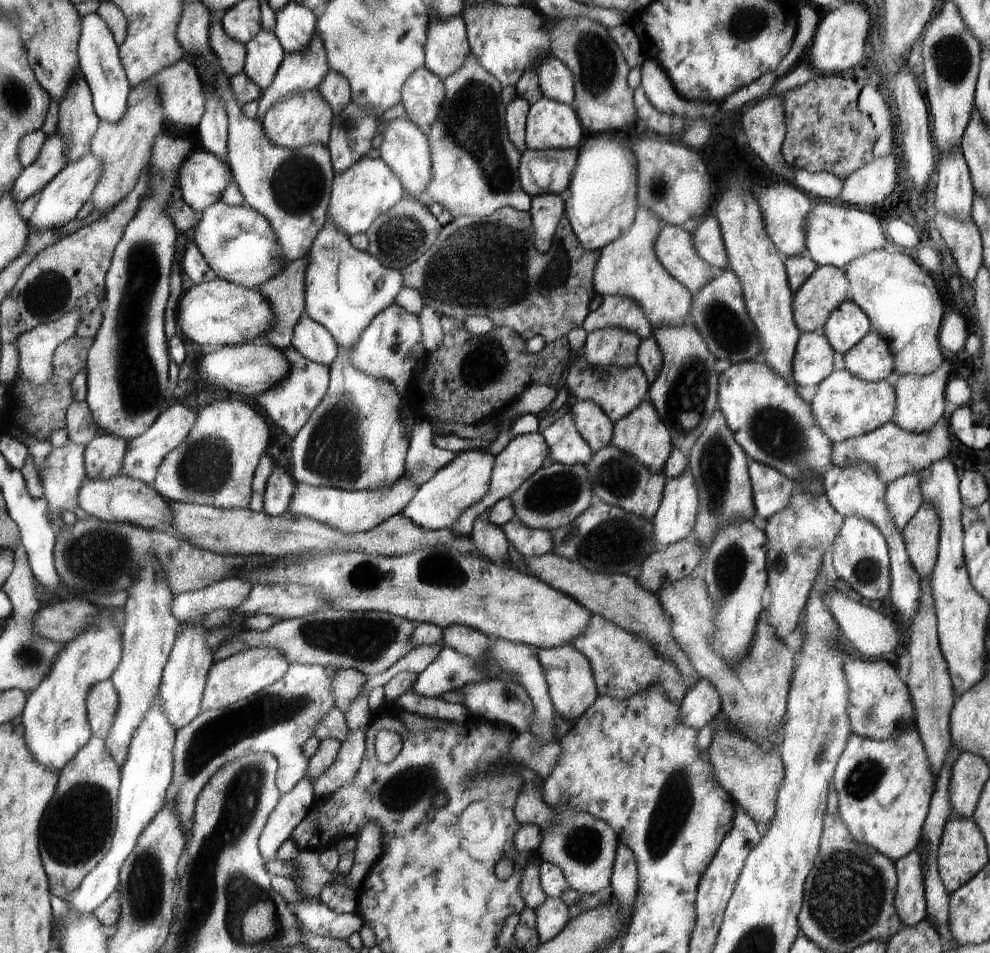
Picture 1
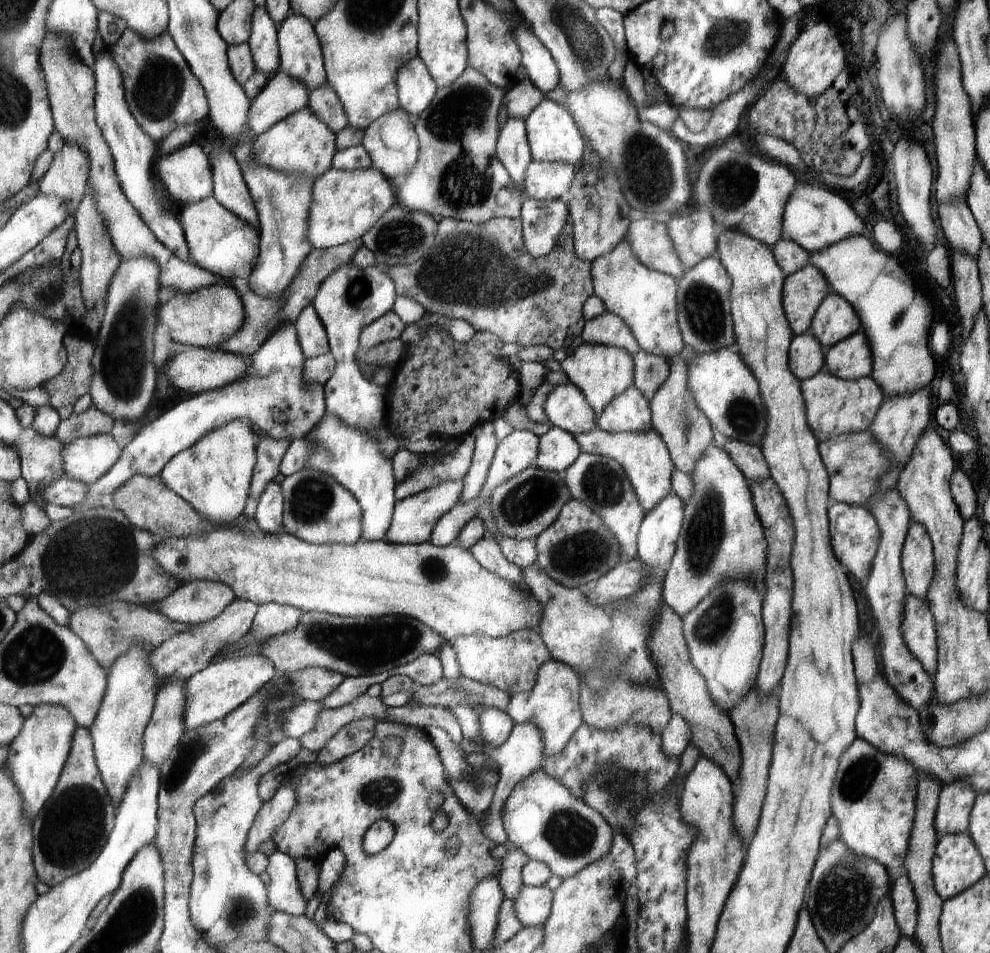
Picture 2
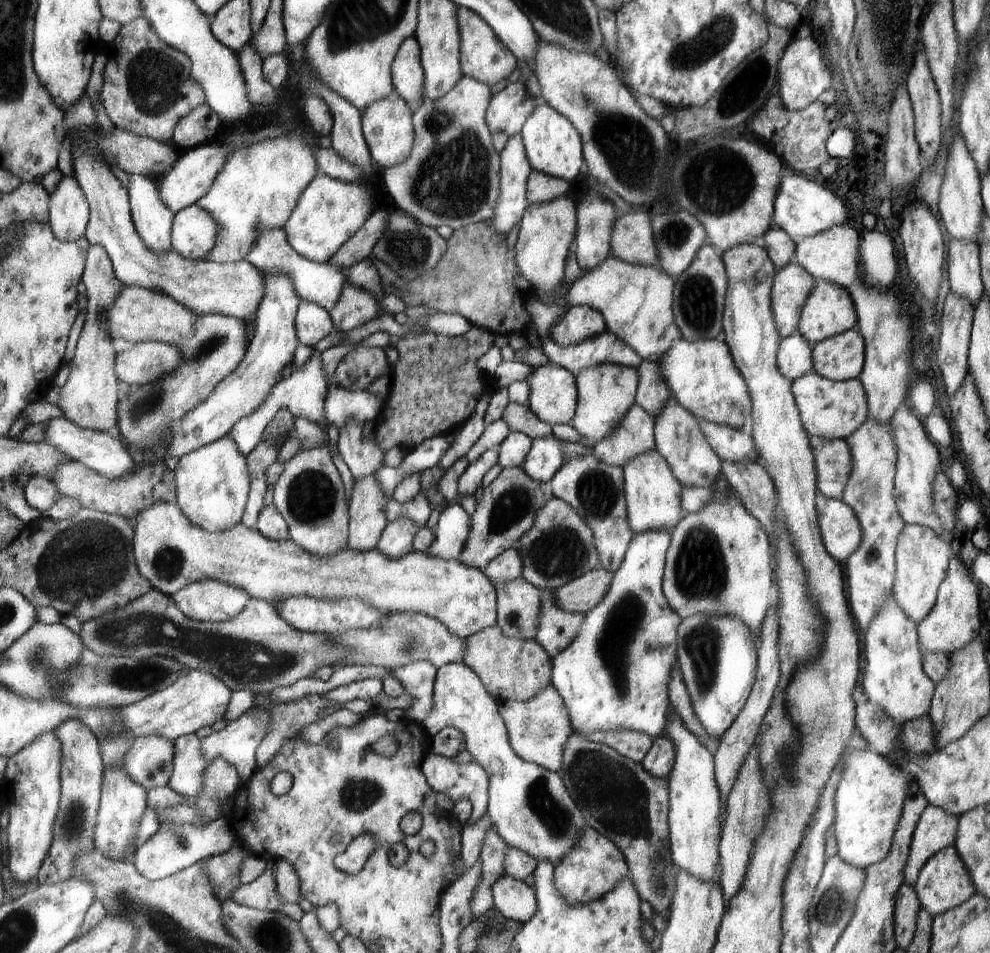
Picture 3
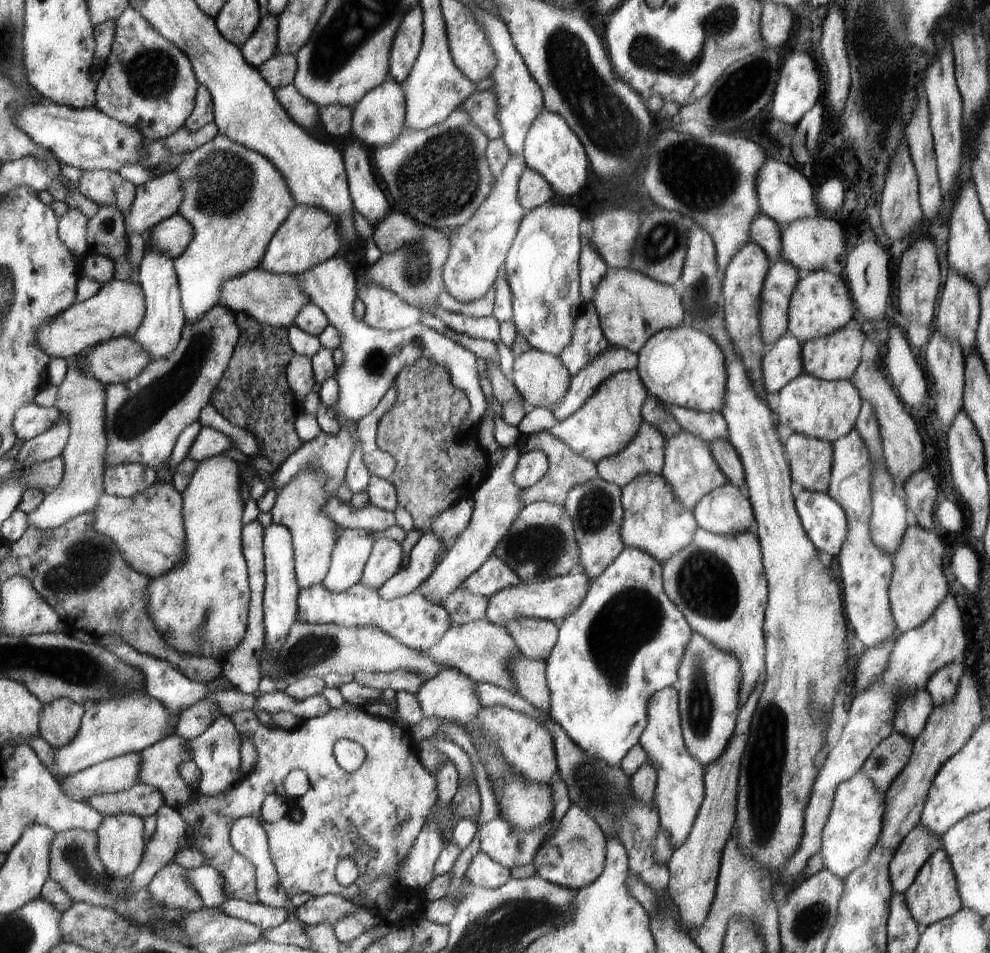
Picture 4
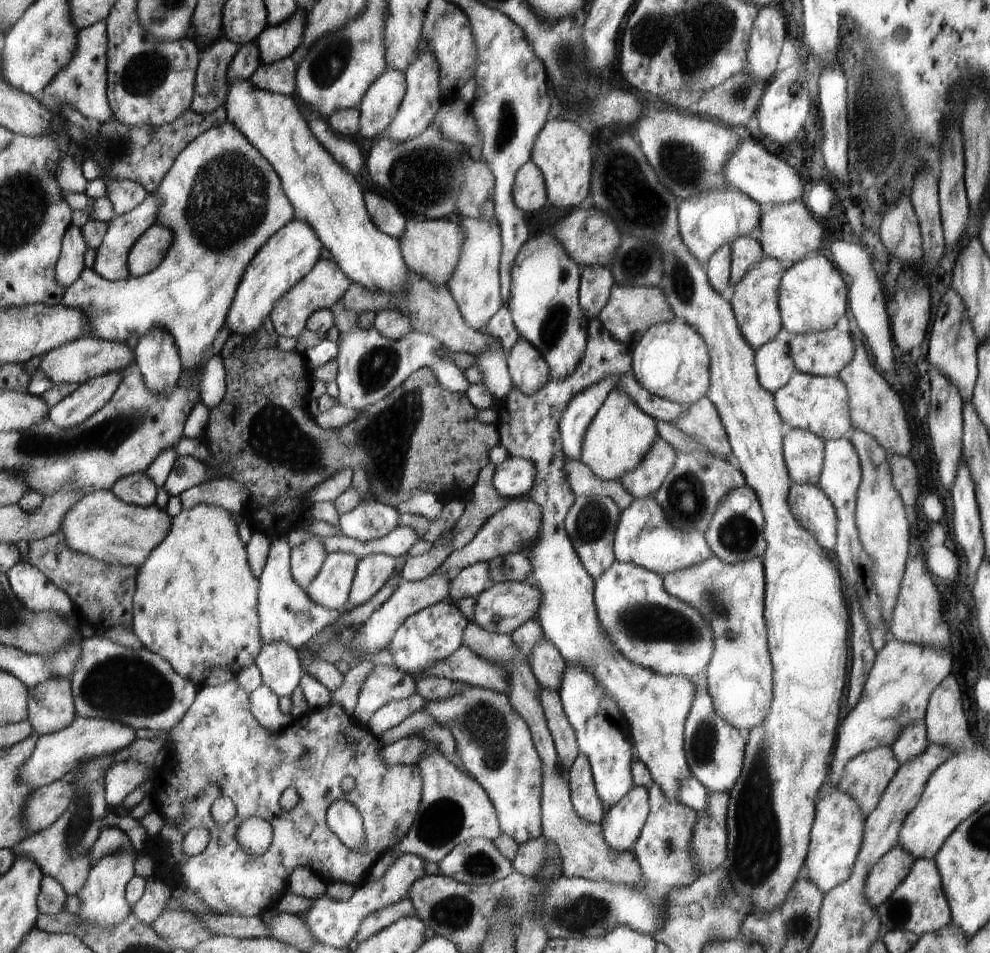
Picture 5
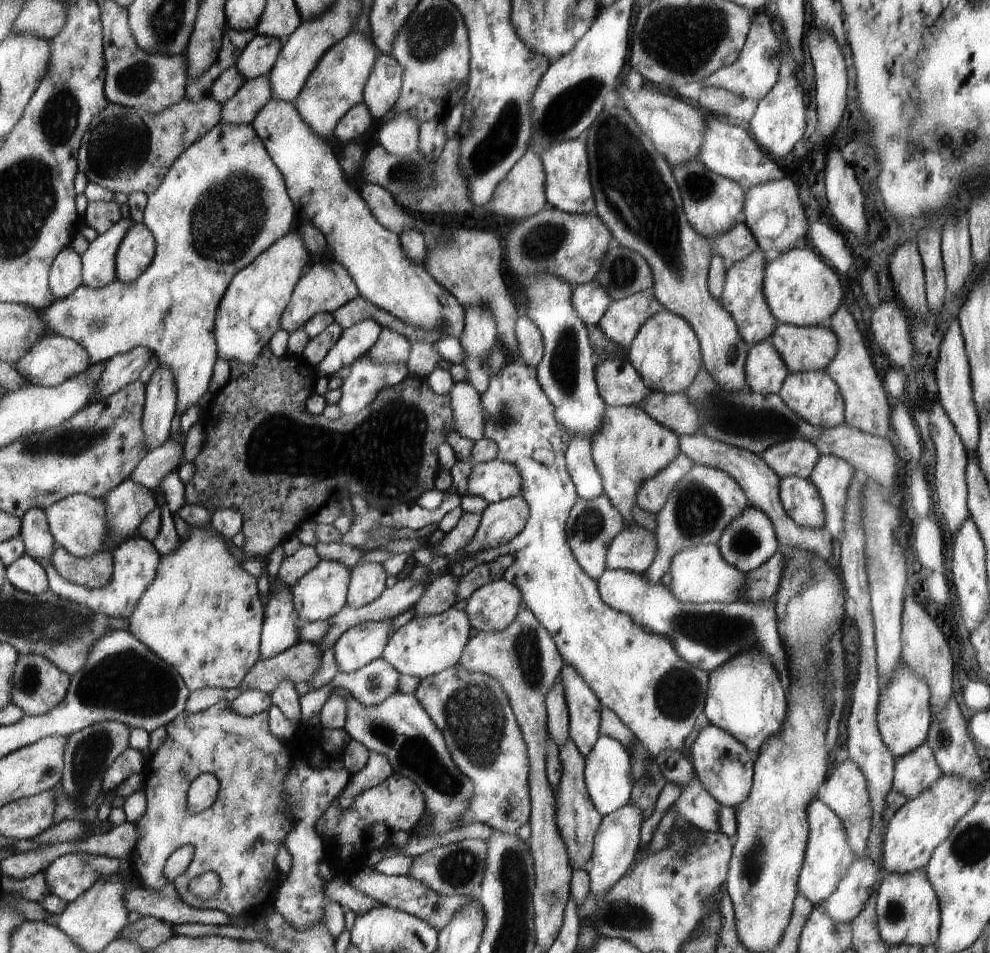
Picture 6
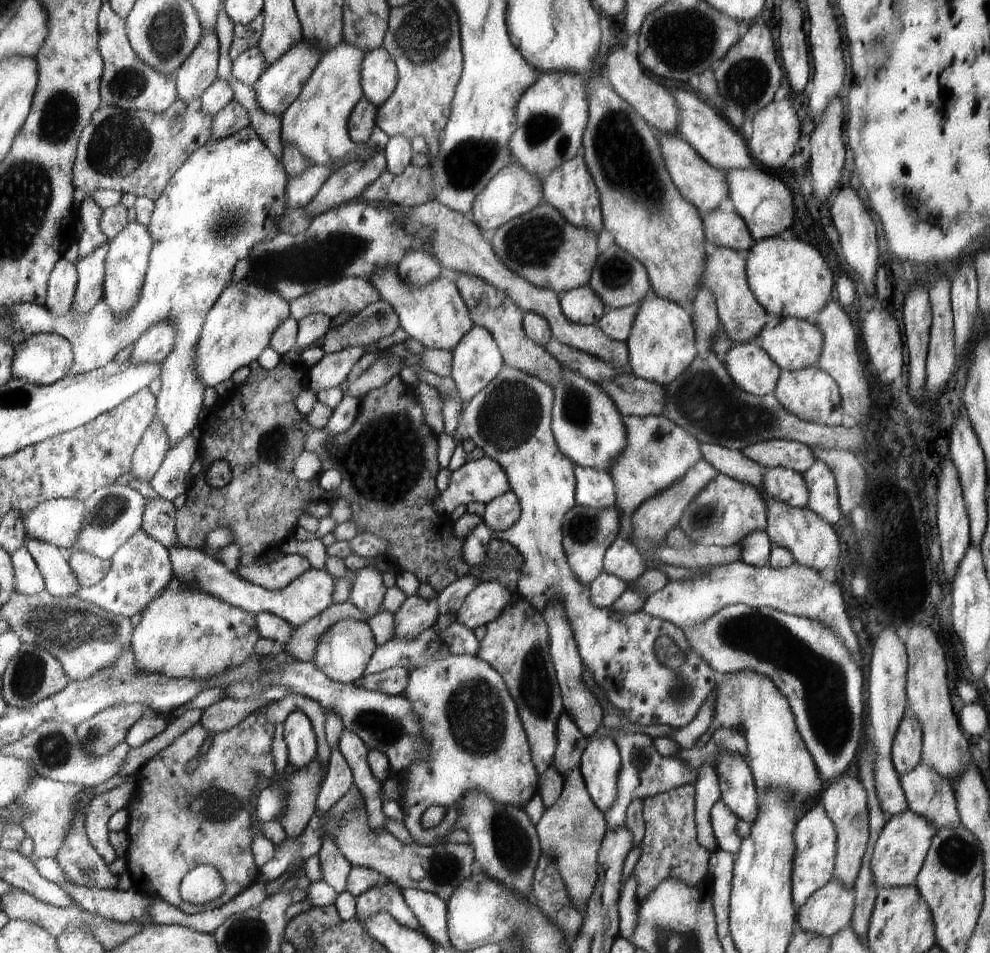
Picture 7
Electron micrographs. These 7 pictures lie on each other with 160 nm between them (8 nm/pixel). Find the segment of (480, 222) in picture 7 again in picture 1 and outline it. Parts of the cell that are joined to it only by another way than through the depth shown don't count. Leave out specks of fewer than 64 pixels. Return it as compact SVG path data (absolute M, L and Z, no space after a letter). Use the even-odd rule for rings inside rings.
M524 149L519 163L523 188L532 197L543 194L564 195L564 184L568 188L568 184L571 184L570 176L574 176L578 166L580 149Z

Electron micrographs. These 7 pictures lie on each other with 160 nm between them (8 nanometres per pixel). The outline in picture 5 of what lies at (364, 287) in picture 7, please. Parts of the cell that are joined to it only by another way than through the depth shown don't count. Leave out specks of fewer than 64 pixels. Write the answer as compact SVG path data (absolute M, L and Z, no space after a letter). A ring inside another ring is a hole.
M322 259L315 264L310 274L299 280L276 304L276 308L270 314L270 322L274 325L278 336L296 336L306 330L307 320L320 309L332 309L339 300L343 298L344 293L351 284L351 279L339 267L339 264L333 259Z

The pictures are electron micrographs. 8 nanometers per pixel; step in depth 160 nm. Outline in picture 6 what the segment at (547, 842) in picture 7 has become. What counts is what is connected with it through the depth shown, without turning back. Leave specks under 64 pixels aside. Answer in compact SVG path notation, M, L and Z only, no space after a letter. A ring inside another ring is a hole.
M570 738L559 745L563 765L563 776L557 790L558 827L570 854L572 868L588 870L594 852L594 840L604 816L600 814L591 800L586 783L586 760Z

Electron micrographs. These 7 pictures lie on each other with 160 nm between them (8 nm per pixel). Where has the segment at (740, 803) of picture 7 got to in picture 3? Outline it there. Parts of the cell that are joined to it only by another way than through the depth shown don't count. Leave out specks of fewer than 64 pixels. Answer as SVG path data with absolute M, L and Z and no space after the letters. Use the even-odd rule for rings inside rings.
M712 611L682 618L678 630L678 660L694 701L695 713L708 734L720 739L746 706L758 677L758 643L755 634L738 615L733 615L732 611Z

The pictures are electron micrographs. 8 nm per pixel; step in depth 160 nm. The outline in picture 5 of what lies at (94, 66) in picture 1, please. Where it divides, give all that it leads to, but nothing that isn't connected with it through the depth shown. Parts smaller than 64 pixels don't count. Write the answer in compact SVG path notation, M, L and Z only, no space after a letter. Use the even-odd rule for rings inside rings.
M148 331L139 336L134 365L143 373L145 385L152 391L170 395L182 378L182 357L168 331Z

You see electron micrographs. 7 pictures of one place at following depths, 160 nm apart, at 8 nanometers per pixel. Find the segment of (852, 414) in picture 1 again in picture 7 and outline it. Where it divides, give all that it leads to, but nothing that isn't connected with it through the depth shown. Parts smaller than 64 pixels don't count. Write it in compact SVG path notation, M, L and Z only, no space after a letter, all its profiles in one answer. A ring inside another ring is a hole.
M806 367L802 370L781 370L774 394L786 410L802 420L832 425L842 425L842 407L840 391L836 380L820 367Z

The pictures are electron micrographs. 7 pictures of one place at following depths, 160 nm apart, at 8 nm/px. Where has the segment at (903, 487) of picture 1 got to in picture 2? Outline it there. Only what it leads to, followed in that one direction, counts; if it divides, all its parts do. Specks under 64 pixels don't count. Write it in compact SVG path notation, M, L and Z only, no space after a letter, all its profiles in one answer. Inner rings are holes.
M894 487L888 491L883 499L875 506L870 505L870 511L875 515L882 530L882 545L879 547L871 574L867 578L865 592L876 616L876 624L882 630L882 668L884 678L896 689L901 699L911 704L917 711L924 708L931 694L934 693L935 684L930 675L925 671L921 662L910 652L901 633L901 618L903 615L904 599L907 586L901 567L901 552L907 535L907 530L912 524L907 501Z

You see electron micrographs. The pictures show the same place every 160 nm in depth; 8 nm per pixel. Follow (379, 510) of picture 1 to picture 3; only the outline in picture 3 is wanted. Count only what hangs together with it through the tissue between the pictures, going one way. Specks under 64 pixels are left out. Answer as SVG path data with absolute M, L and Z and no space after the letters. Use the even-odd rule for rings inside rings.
M324 446L303 451L284 465L274 485L273 505L287 524L289 539L322 558L348 548L350 505L327 448Z

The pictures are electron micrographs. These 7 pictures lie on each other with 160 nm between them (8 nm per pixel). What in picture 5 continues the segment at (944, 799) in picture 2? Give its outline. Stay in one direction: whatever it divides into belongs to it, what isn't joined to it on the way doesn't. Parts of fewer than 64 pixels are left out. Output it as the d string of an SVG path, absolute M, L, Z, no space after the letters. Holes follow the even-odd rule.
M896 846L875 864L867 878L867 899L874 908L878 909L891 898L906 880L916 859L906 849Z

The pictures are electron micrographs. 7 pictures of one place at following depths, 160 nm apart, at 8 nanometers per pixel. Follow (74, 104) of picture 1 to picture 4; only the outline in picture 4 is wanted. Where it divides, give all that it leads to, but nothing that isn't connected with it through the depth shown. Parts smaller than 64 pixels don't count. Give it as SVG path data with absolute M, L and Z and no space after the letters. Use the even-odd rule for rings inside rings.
M69 207L64 216L59 218L59 238L74 256L82 261L88 253L87 218L78 209Z

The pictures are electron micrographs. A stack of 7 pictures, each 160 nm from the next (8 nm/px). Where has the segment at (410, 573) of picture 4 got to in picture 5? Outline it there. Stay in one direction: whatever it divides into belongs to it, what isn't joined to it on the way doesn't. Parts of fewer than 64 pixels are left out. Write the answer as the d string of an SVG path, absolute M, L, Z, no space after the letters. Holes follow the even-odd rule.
M287 538L271 541L267 561L259 577L259 633L263 642L283 640L298 650L306 645L312 636L337 623L355 606L348 601L341 609L332 610L311 601L306 591L292 578L291 547Z

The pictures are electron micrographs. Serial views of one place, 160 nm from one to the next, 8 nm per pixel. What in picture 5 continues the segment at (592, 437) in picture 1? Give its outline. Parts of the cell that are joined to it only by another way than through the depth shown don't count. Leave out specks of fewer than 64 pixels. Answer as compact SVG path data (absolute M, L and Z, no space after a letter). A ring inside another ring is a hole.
M522 337L508 352L507 367L513 386L528 395L536 394L552 378L546 358Z

